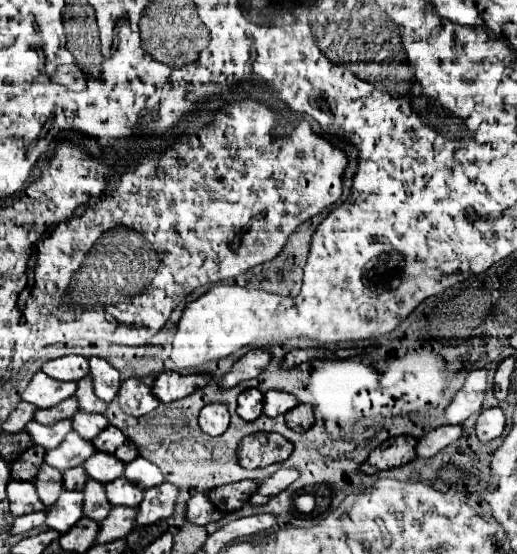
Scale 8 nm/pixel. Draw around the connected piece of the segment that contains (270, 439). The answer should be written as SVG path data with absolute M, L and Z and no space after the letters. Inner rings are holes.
M253 434L239 444L237 456L243 468L265 468L287 460L291 452L293 444L281 434Z

